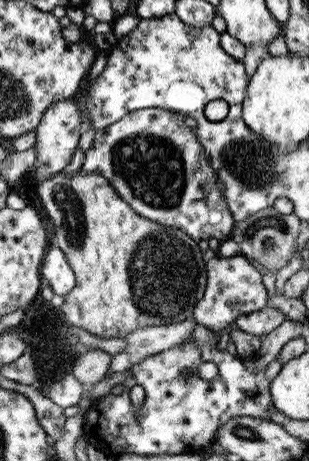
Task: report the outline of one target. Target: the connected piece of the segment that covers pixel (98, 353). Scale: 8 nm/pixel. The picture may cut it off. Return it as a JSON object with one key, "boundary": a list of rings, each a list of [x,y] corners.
{"boundary":[[[89,347],[89,351],[83,353],[75,361],[73,375],[81,382],[83,392],[81,401],[77,404],[80,410],[85,410],[90,405],[89,389],[109,374],[112,355],[98,348]]]}

